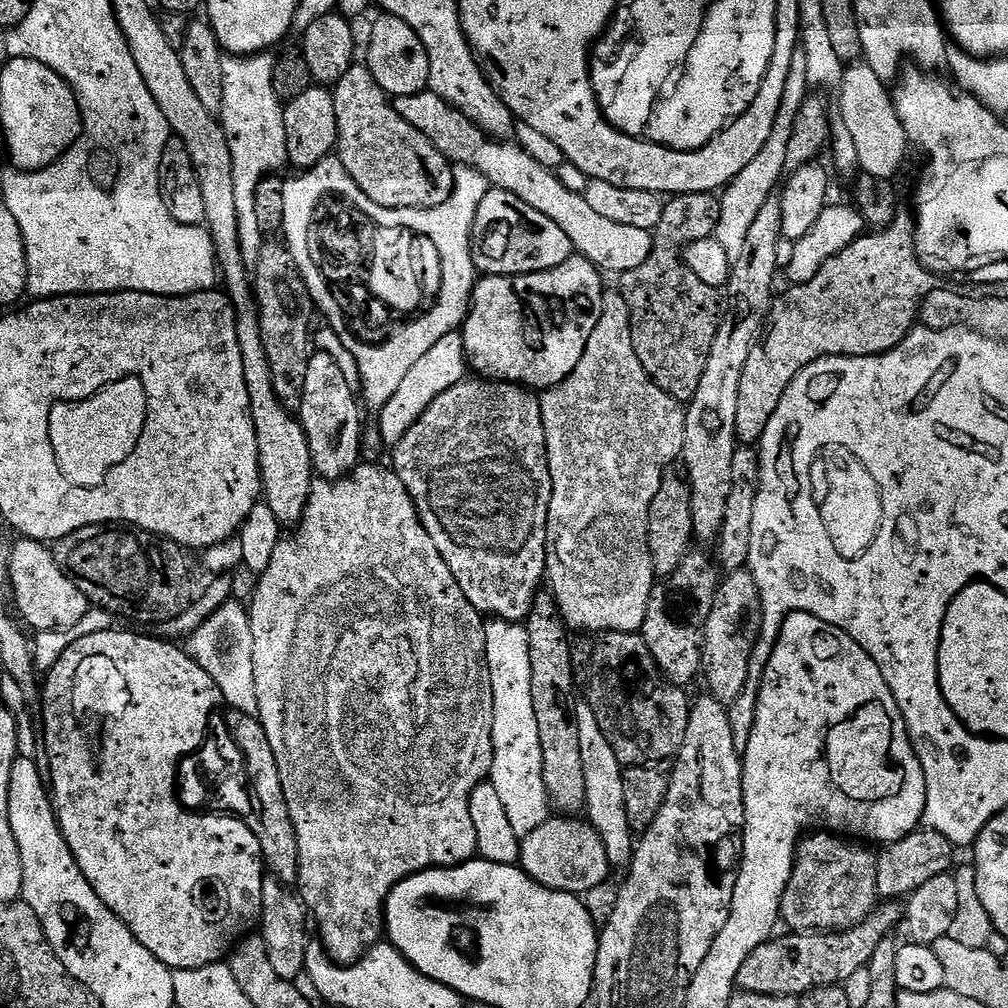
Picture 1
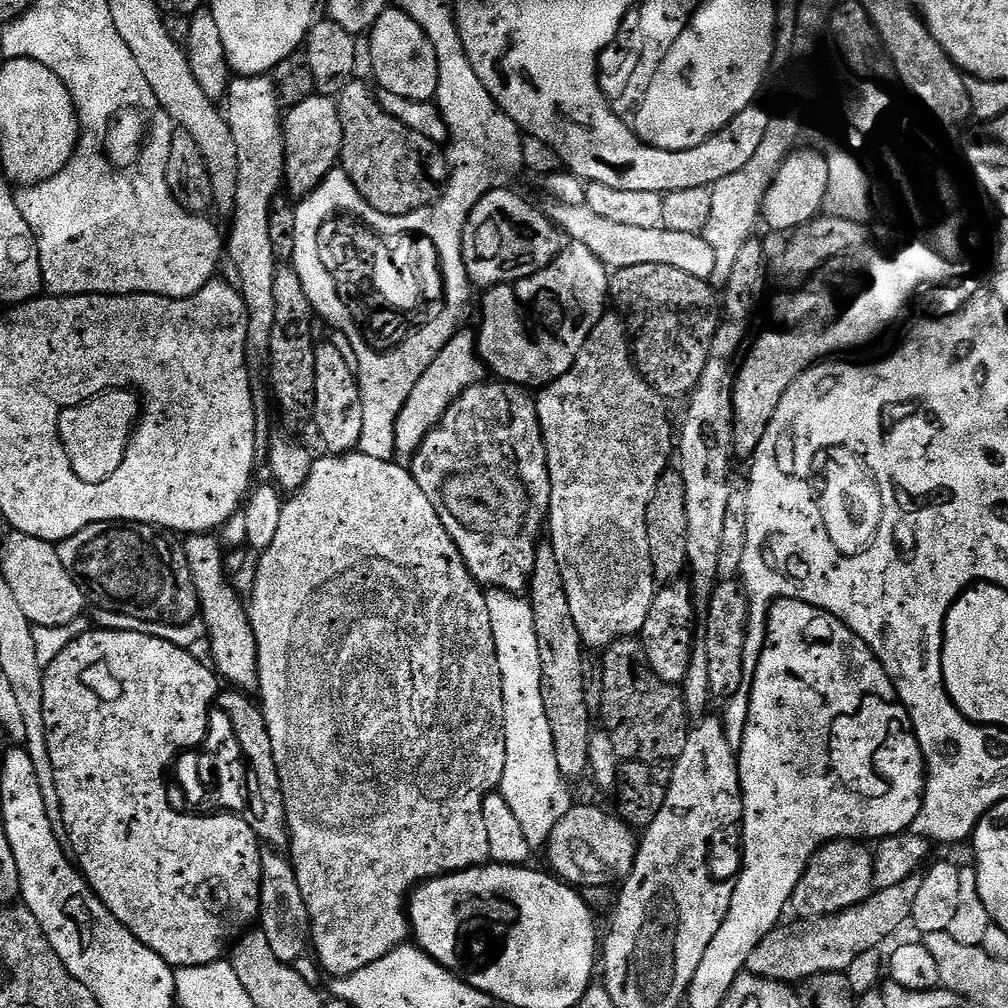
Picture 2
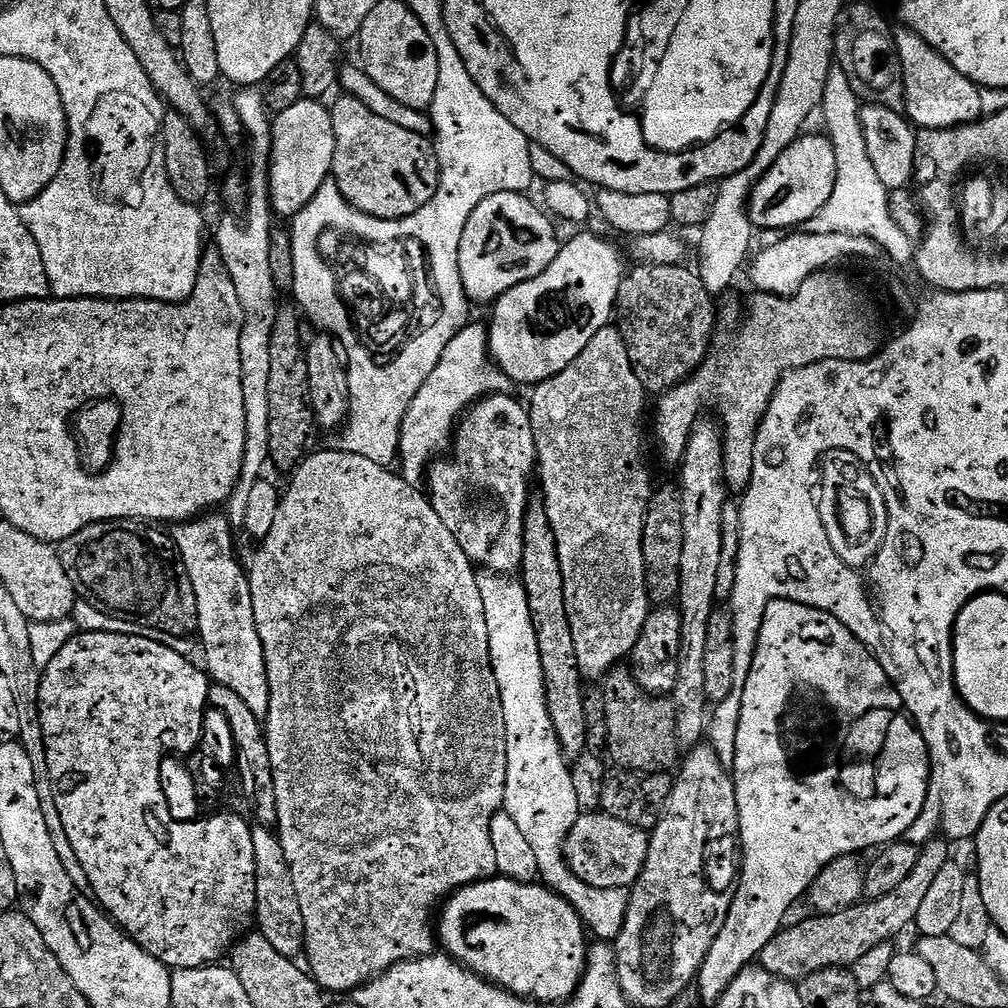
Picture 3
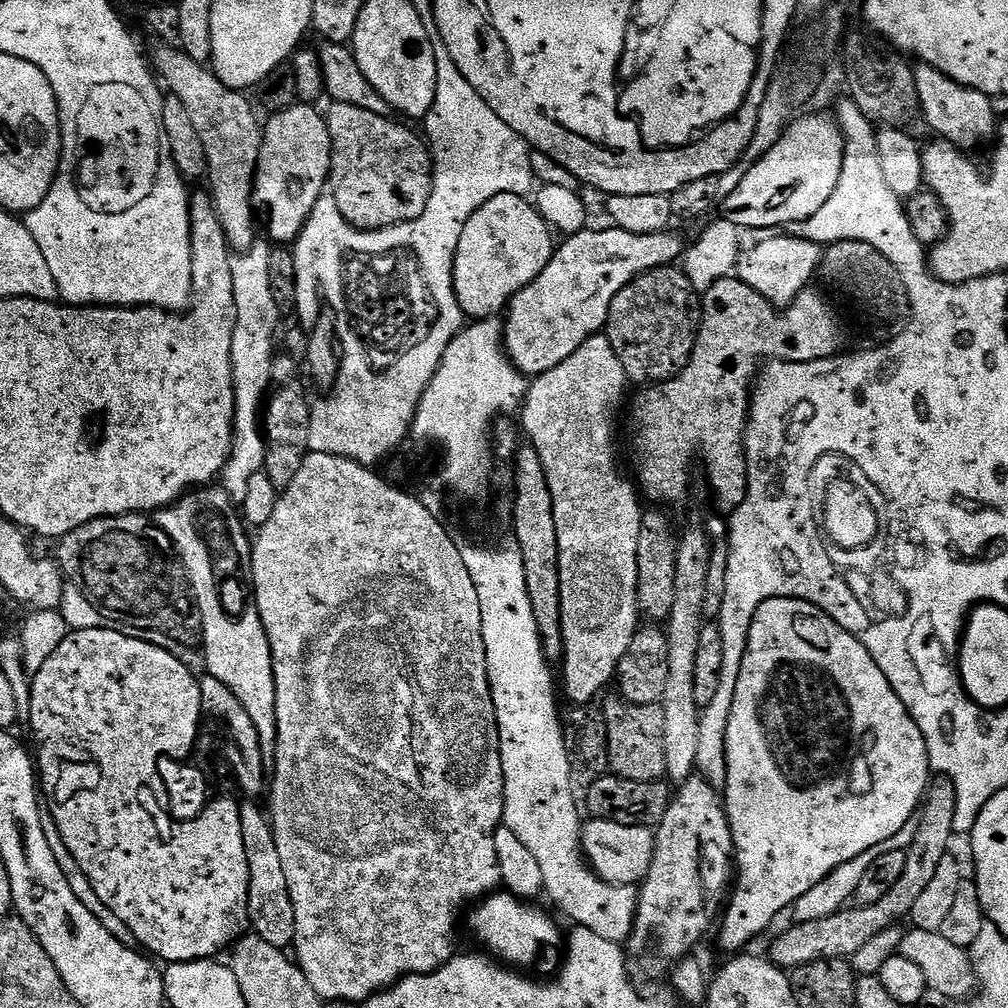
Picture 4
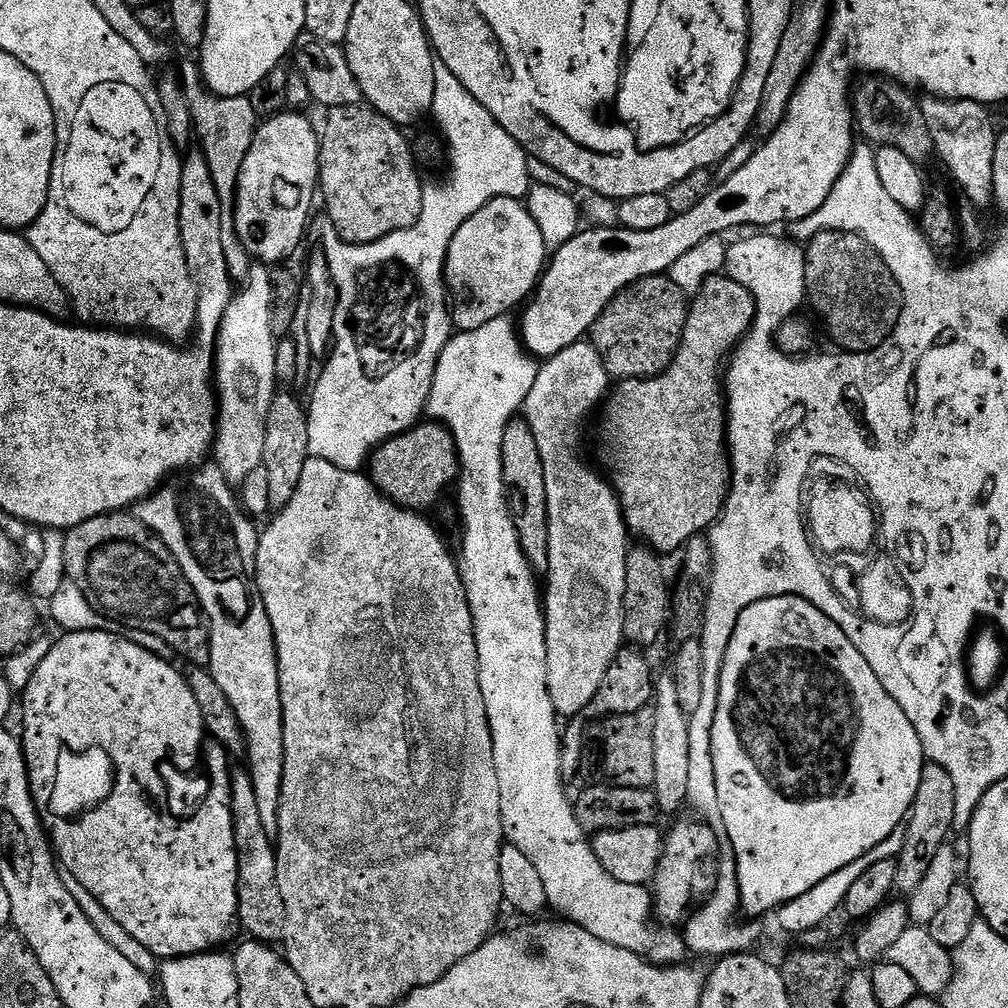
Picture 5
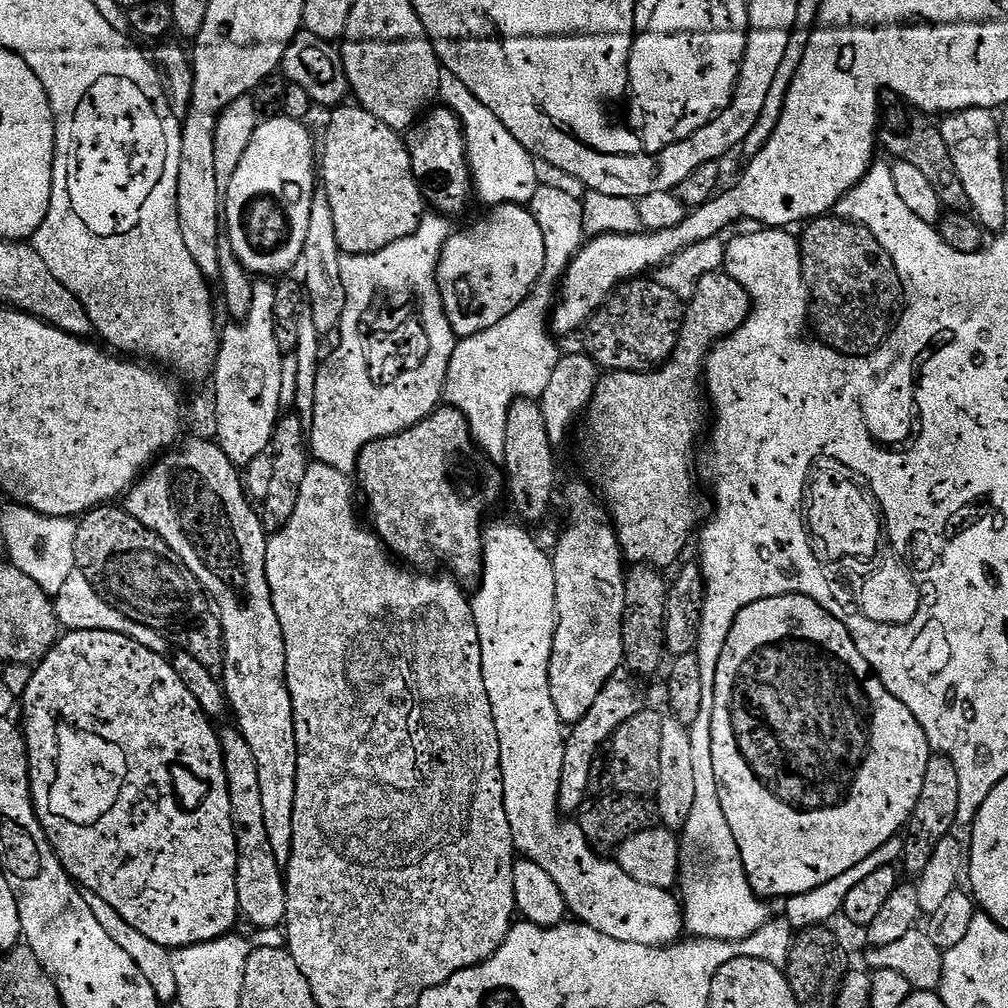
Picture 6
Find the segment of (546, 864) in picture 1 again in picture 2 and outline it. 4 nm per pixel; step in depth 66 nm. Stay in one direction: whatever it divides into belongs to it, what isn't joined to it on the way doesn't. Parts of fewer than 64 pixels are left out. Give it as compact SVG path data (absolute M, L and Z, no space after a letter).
M577 803L548 835L547 867L564 883L577 889L604 888L615 880L623 882L628 879L636 861L637 847L638 840L633 829L623 820L612 814L607 816L592 804Z

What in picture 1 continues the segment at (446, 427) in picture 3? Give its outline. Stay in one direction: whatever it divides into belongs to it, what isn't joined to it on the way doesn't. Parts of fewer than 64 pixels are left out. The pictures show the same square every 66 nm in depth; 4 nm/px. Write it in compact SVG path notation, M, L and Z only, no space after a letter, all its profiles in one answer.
M454 331L446 334L446 338L438 338L437 344L431 347L418 362L414 362L414 366L410 366L410 374L406 374L406 378L402 378L402 386L398 386L398 390L394 390L394 398L390 398L390 402L386 402L386 406L379 409L378 431L381 441L401 440L406 434L406 430L410 430L410 426L414 426L414 422L418 422L418 418L426 410L426 406L430 406L430 402L434 402L434 398L438 398L438 394L450 390L450 386L462 382L469 372L468 360L464 356L463 335L459 331Z

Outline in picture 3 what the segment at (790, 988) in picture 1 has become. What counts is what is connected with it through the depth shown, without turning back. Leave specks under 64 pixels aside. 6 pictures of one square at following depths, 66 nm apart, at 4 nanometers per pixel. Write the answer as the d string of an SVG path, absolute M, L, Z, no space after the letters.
M933 838L919 849L910 874L886 894L873 900L865 899L844 908L840 912L825 912L809 915L809 920L800 920L797 924L781 927L770 942L761 950L758 957L759 967L770 974L781 976L789 982L799 982L803 976L827 968L848 968L871 947L903 933L906 926L913 923L918 904L926 894L928 886L938 874L946 868L949 841Z

